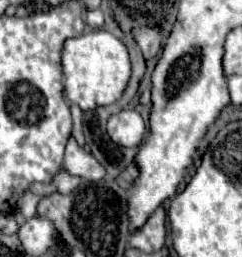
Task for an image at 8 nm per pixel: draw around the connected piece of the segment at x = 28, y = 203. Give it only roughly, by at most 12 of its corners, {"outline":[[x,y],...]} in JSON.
{"outline":[[25,193],[17,209],[25,219],[35,217],[37,197]]}

